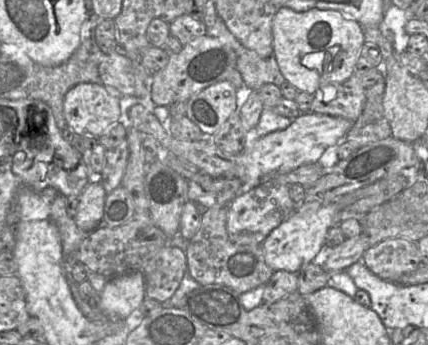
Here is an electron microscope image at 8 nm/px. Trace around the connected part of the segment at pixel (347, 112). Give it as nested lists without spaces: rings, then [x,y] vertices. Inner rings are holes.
[[[351,83],[328,84],[319,89],[311,105],[311,112],[316,114],[342,117],[355,122],[361,115],[366,101],[366,90]]]

